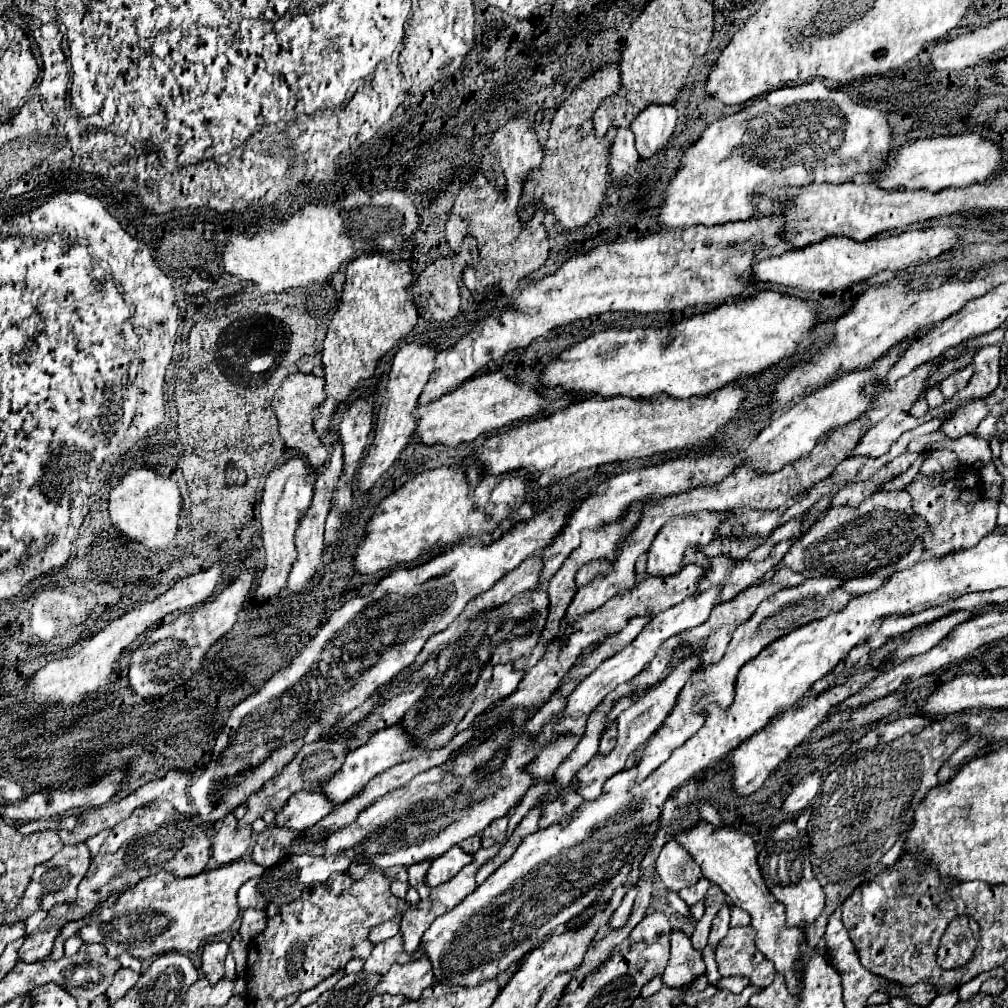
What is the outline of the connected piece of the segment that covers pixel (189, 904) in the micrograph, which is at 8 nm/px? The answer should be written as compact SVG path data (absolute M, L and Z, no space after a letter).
M233 862L191 878L175 878L173 874L157 872L125 890L113 906L93 916L89 926L79 928L77 936L83 944L103 944L107 958L117 958L123 952L137 960L165 952L195 952L207 938L227 930L235 922L239 914L237 888L263 870L263 866L253 862Z

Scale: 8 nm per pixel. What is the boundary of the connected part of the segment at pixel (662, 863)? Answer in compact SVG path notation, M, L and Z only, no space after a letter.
M669 840L659 852L657 872L665 886L673 892L687 888L701 878L701 868L697 868L695 860L677 840Z

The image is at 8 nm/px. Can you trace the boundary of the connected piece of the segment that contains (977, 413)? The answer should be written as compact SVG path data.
M981 400L981 404L969 404L969 408L961 408L957 410L957 414L943 424L943 434L957 440L961 436L969 436L971 432L975 432L975 428L979 426L979 422L989 414L989 400Z

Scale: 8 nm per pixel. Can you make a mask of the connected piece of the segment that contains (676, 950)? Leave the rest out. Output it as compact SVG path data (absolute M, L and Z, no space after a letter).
M683 930L671 932L671 958L663 972L663 982L667 986L681 986L691 982L695 976L705 972L705 962L701 954L691 946L691 940Z

